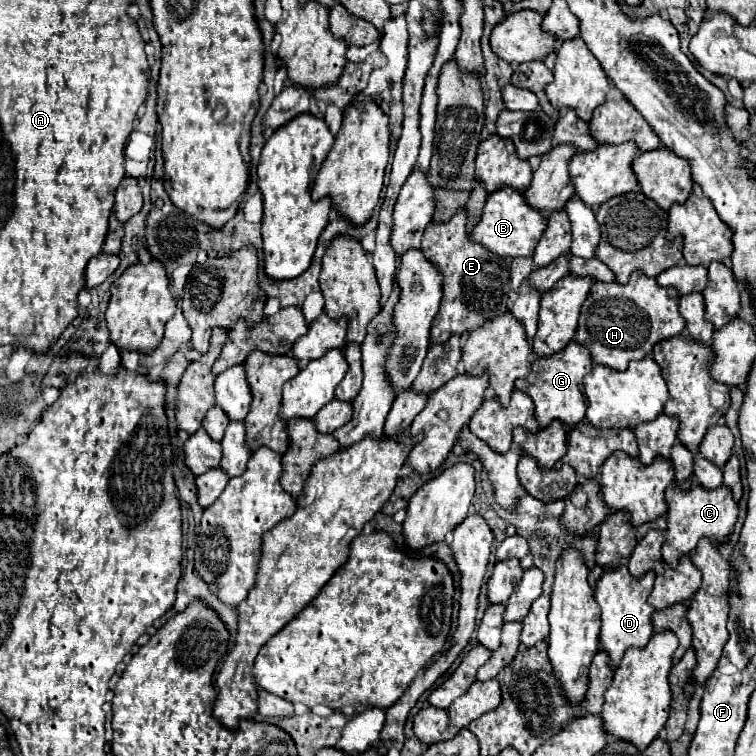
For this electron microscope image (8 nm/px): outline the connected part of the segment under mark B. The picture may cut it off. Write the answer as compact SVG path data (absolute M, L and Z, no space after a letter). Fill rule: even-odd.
M500 188L498 192L492 192L482 208L482 218L470 232L470 240L476 244L482 244L490 252L502 256L502 258L516 258L516 256L532 256L540 236L544 234L546 218L540 216L540 212L530 212L528 204L524 204L524 196L516 192L514 188Z

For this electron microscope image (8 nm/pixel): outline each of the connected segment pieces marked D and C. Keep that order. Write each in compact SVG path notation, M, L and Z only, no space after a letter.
M616 568L616 572L604 572L594 588L594 600L602 610L602 632L600 632L600 648L610 656L608 666L618 668L624 652L628 648L644 648L652 638L652 622L650 616L654 608L646 602L654 584L654 574L646 574L640 580L630 576L628 568Z
M670 484L666 490L666 504L668 504L668 528L666 528L666 542L662 546L662 558L670 568L676 568L680 558L688 556L700 538L710 538L712 542L726 542L728 534L732 532L736 518L738 518L738 506L732 500L732 492L728 488L720 486L716 490L704 490L704 488L690 488L680 490L676 484Z

